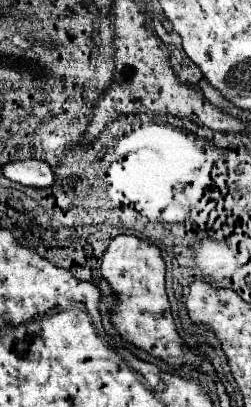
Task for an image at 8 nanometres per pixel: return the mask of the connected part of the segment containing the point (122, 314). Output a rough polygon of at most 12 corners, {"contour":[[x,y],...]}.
{"contour":[[116,236],[100,270],[120,338],[172,368],[193,363],[154,244]]}

